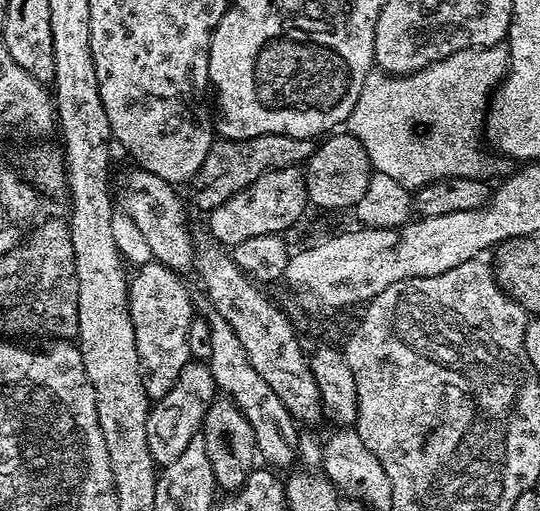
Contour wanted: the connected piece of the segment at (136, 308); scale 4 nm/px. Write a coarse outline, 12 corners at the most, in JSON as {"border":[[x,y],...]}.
{"border":[[166,265],[129,278],[146,396],[172,391],[191,360],[190,295]]}

